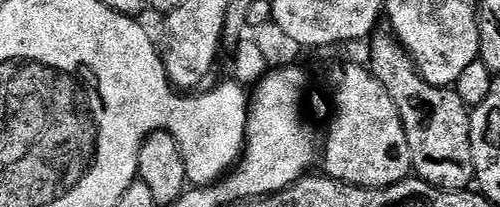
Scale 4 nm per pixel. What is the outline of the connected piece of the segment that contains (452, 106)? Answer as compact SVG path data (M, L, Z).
M375 35L370 38L371 63L369 70L377 80L389 91L397 111L400 112L401 123L404 124L405 135L408 136L409 150L412 151L413 173L418 180L429 183L438 189L448 191L463 191L468 188L467 184L475 181L475 168L473 167L473 151L471 150L471 115L468 106L464 105L454 88L439 88L430 85L423 80L417 71L416 63L412 60L403 46L390 36L379 37Z

